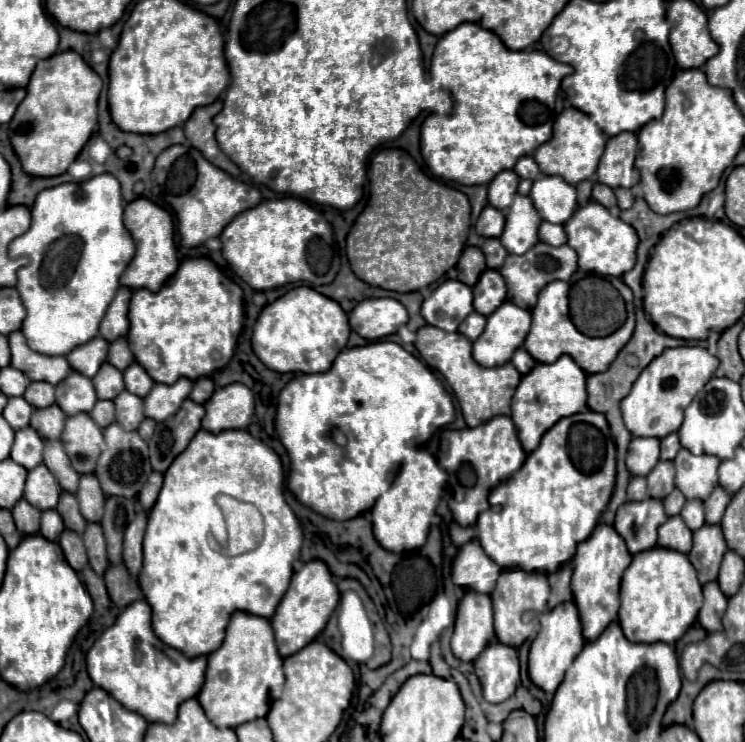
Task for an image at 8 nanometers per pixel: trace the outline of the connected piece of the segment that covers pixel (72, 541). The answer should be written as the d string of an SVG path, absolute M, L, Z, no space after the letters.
M64 529L64 533L60 535L58 539L62 551L64 551L64 557L66 561L72 565L72 569L80 571L88 565L88 557L86 557L86 549L84 549L84 543L82 543L82 537L72 531L72 529Z

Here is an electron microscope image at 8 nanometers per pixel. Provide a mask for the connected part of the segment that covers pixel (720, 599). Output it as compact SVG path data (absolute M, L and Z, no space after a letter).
M710 581L706 583L704 587L704 605L700 609L700 615L698 615L698 621L700 625L712 633L716 629L720 629L720 617L724 615L724 609L726 609L726 595L720 591L720 585L718 581Z

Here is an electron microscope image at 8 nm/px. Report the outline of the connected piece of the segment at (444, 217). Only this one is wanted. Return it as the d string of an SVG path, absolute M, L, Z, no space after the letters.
M404 149L378 151L370 161L368 181L368 205L346 237L346 255L356 277L368 285L400 293L418 291L438 281L456 265L466 245L470 231L468 197L428 177Z

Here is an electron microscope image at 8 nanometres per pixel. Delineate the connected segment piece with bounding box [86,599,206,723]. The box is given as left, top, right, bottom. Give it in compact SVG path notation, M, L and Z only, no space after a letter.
M144 599L128 605L116 617L114 625L98 637L86 657L86 667L94 685L108 689L116 701L120 701L126 709L140 713L150 723L172 723L176 719L178 705L200 693L200 681L204 681L204 665L204 655L188 657L164 645L154 635L150 627L150 605Z

